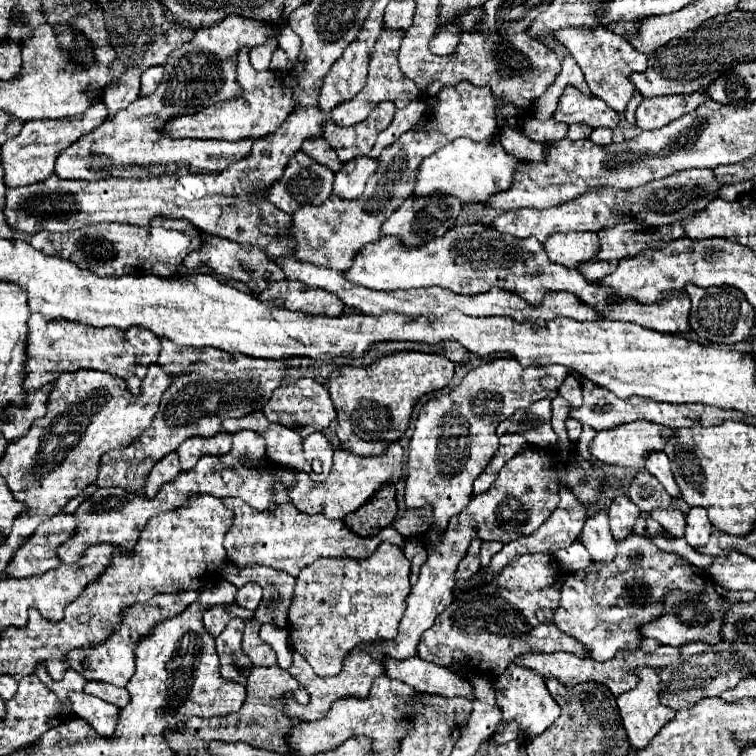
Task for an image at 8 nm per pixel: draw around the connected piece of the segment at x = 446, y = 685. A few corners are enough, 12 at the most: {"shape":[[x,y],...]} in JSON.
{"shape":[[386,658],[386,676],[420,692],[476,700],[472,684],[438,664]]}

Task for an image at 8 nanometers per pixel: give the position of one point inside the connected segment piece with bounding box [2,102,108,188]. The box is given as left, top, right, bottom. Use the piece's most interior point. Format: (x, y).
(28, 158)

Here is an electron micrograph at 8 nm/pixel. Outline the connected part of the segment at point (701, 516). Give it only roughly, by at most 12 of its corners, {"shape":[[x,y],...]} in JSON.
{"shape":[[704,508],[686,514],[684,538],[692,548],[708,544],[712,534]]}

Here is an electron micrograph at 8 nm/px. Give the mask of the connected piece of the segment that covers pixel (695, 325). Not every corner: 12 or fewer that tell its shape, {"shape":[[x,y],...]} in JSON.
{"shape":[[686,284],[690,326],[718,346],[748,338],[754,308],[734,286]]}

